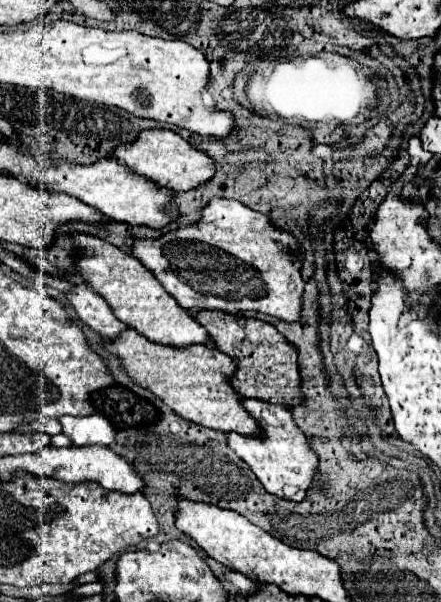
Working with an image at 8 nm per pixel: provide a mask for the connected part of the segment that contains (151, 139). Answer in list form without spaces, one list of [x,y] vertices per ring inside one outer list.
[[[146,129],[130,145],[118,145],[112,157],[118,159],[120,165],[134,169],[134,173],[142,173],[144,177],[150,177],[150,181],[154,181],[158,187],[170,189],[174,193],[198,187],[214,175],[214,161],[170,129]]]

